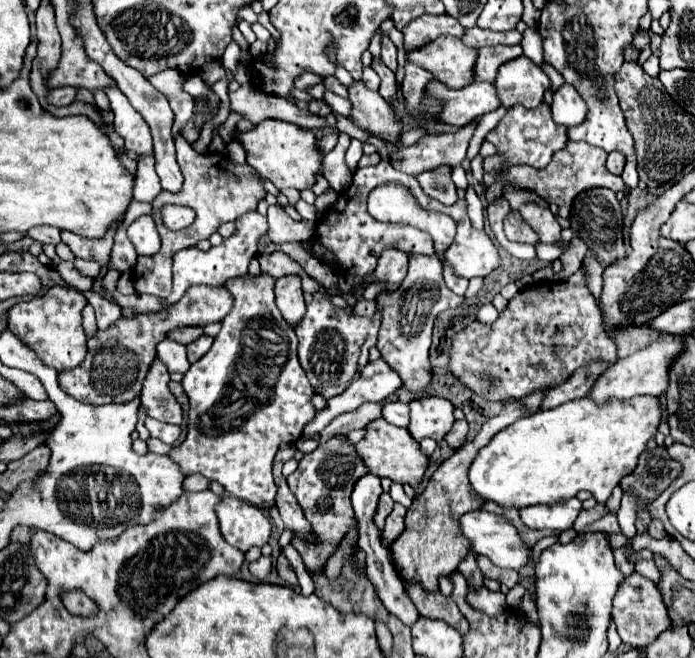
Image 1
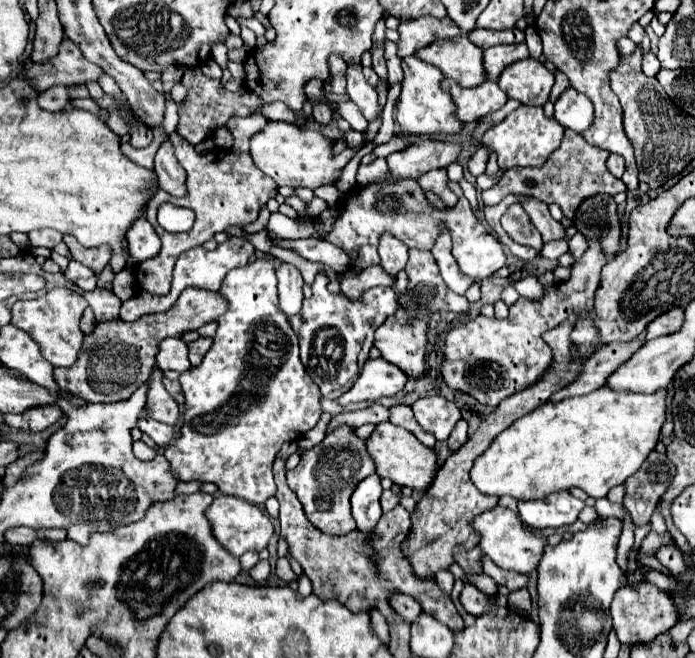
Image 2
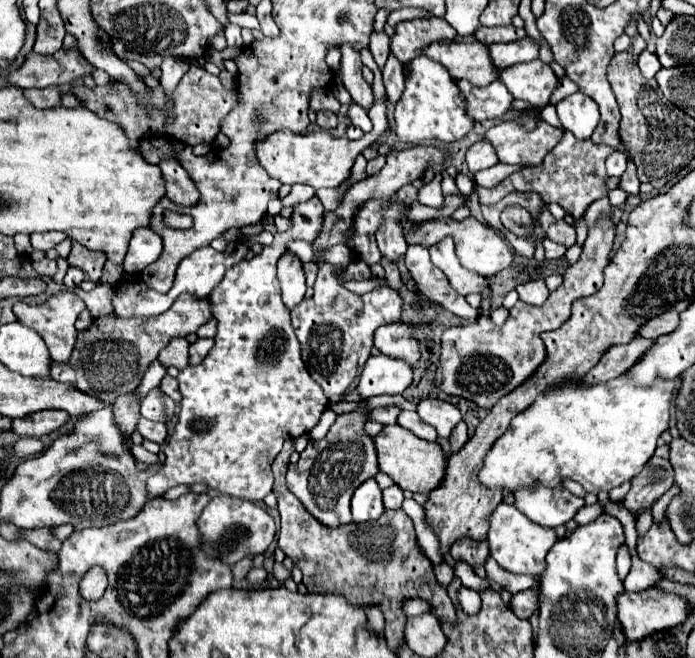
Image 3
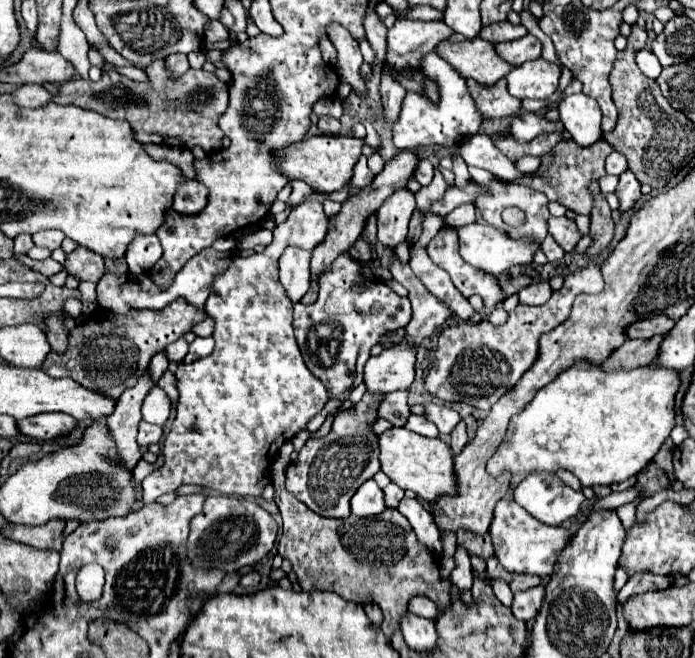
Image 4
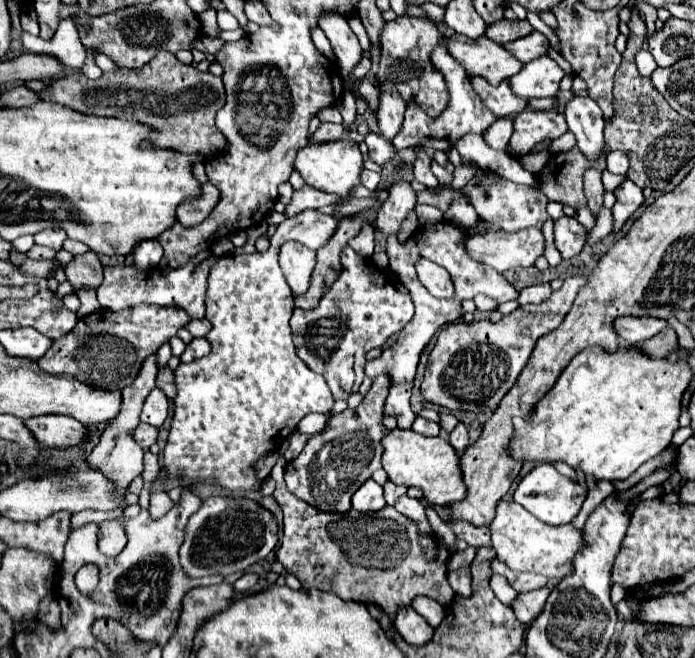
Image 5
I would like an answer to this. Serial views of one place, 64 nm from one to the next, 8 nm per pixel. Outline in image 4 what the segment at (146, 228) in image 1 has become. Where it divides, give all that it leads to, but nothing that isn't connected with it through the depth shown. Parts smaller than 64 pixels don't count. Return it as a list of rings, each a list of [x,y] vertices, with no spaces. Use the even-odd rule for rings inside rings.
[[[140,234],[132,240],[126,252],[128,270],[132,274],[148,272],[162,256],[162,246],[154,234]]]

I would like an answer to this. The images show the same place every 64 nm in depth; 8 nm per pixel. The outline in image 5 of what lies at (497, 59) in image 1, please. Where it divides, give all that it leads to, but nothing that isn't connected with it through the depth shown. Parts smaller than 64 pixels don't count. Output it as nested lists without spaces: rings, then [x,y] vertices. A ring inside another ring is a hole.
[[[532,32],[526,38],[518,38],[514,42],[504,44],[506,50],[510,50],[520,62],[530,62],[538,56],[544,56],[548,52],[548,38],[540,32]]]

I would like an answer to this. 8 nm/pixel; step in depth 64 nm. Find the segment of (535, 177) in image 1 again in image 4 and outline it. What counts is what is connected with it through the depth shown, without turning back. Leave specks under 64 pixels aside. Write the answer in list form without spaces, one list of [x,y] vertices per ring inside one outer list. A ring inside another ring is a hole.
[[[562,140],[554,146],[554,150],[550,154],[546,154],[542,158],[542,166],[534,174],[526,174],[526,178],[516,180],[516,184],[524,184],[538,192],[544,192],[548,196],[548,200],[560,202],[562,206],[574,210],[576,214],[590,214],[592,196],[588,192],[588,184],[592,180],[600,180],[606,174],[604,160],[610,152],[612,152],[612,146],[608,146],[604,140],[594,146],[588,146],[588,148],[582,148],[572,140],[568,140],[568,142]],[[470,182],[466,188],[448,188],[440,202],[432,202],[432,210],[444,218],[456,206],[460,206],[464,202],[474,202],[478,192],[480,192],[480,188],[474,182]]]

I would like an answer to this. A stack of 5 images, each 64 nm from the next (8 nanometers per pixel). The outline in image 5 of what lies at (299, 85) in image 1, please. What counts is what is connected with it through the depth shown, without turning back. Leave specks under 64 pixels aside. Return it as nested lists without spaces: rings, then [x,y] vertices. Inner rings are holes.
[[[324,108],[324,110],[318,112],[317,117],[321,122],[342,123],[342,116],[338,108]]]

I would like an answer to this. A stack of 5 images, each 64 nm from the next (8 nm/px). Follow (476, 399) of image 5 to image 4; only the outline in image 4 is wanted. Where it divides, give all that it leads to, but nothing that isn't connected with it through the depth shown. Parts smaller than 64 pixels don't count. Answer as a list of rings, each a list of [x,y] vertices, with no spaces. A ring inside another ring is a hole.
[[[590,264],[584,270],[578,270],[566,276],[564,286],[552,292],[550,300],[542,306],[526,306],[518,304],[502,326],[492,326],[488,320],[478,324],[462,322],[454,326],[446,326],[440,332],[436,356],[432,366],[424,378],[424,388],[432,396],[444,402],[466,402],[478,410],[490,410],[494,402],[498,402],[534,364],[538,356],[538,338],[544,332],[554,330],[562,324],[570,314],[570,304],[580,292],[598,294],[604,288],[600,266]]]

